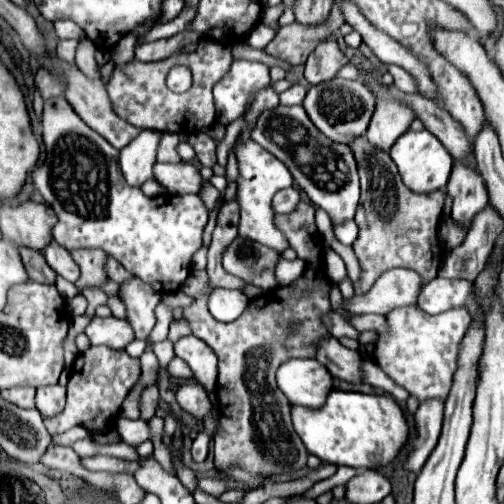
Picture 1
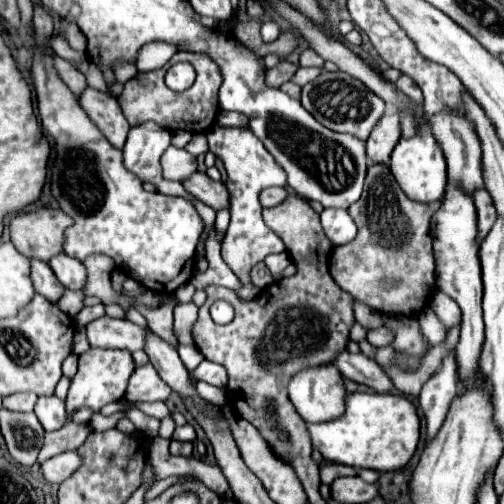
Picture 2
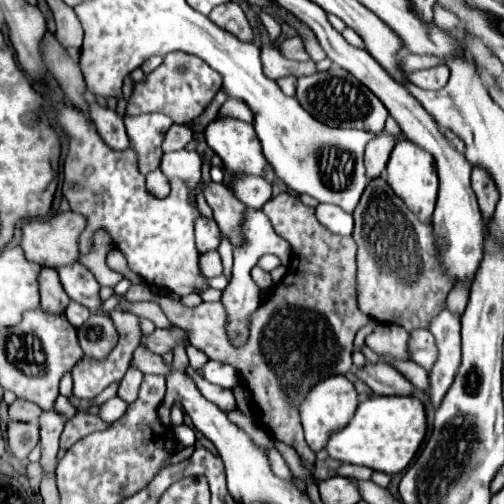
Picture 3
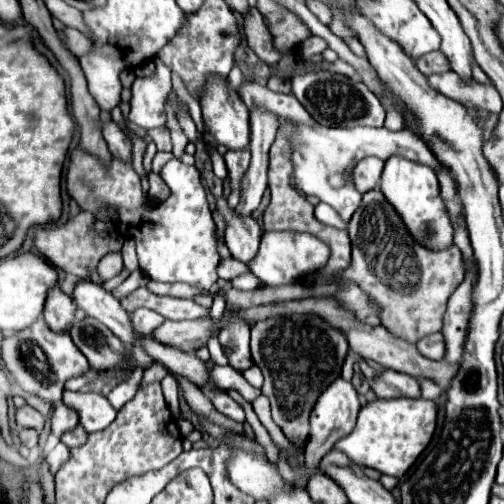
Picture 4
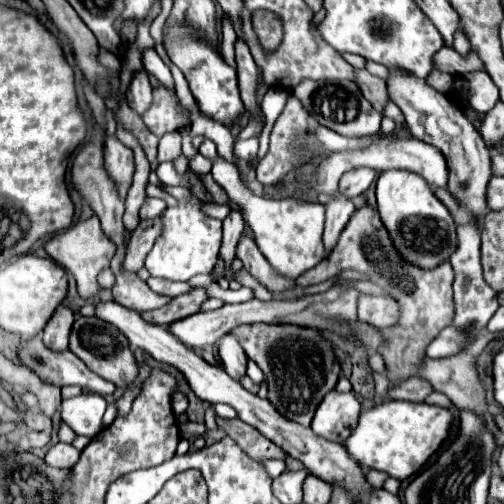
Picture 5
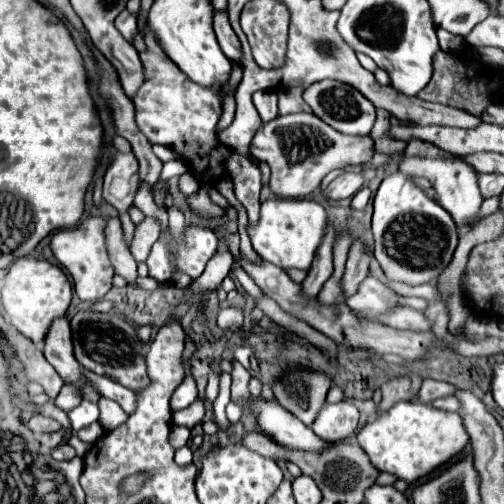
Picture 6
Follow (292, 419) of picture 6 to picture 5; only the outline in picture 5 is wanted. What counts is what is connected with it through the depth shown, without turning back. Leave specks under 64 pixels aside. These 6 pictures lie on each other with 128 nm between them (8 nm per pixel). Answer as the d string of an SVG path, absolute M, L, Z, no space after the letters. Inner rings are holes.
M100 302L96 306L96 316L100 316L102 320L114 324L118 330L122 330L132 346L140 346L140 348L144 348L144 352L148 352L158 362L170 364L170 366L178 368L186 376L190 388L194 390L194 394L200 400L204 400L208 404L218 404L218 402L230 404L238 412L240 420L244 420L246 424L254 426L258 432L262 432L268 440L272 440L276 446L280 446L292 458L300 460L310 470L310 474L322 478L324 482L340 484L340 486L348 488L356 496L366 492L366 498L362 502L368 502L372 486L366 482L366 478L364 478L364 474L360 470L360 464L350 458L350 454L346 452L346 448L342 444L336 444L336 442L330 442L326 438L320 438L310 428L304 428L302 424L296 424L294 420L284 420L284 416L280 416L280 412L276 412L272 408L270 400L260 398L258 394L250 394L248 390L242 388L240 382L232 380L222 368L210 366L198 352L194 352L192 348L186 348L184 344L180 344L180 340L176 340L176 336L172 336L168 332L168 326L152 324L152 322L144 320L136 310L124 308L118 302Z

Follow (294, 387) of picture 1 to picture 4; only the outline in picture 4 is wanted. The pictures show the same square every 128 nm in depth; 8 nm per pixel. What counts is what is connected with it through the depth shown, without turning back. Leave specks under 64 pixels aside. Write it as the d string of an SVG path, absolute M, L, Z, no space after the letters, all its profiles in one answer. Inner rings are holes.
M342 378L334 380L324 392L322 396L318 398L314 410L312 410L312 416L310 416L310 426L312 426L312 432L310 432L310 440L308 440L308 446L304 450L304 468L310 468L314 470L320 462L320 458L330 450L334 448L334 444L338 440L342 440L344 436L348 436L348 432L352 432L354 424L356 424L356 416L360 412L362 404L358 400L358 394L354 390L354 386Z

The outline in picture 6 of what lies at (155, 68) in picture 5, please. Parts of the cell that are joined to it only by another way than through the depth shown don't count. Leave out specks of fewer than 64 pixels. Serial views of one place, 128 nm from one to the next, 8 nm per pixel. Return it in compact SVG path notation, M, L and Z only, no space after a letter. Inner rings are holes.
M124 10L122 16L116 18L116 28L120 30L120 34L124 38L128 38L128 42L132 42L132 36L138 32L138 28L136 28L136 16L132 12Z

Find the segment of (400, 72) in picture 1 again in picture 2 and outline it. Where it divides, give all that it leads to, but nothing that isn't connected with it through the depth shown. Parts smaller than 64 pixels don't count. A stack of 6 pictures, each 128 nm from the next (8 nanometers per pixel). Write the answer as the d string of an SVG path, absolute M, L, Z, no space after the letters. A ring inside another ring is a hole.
M406 74L400 76L398 82L396 82L396 88L400 88L410 100L416 100L416 102L422 106L422 102L424 102L424 100L422 100L422 98L424 98L424 96L422 96L422 90L416 88L416 82L414 82L410 76L406 76Z

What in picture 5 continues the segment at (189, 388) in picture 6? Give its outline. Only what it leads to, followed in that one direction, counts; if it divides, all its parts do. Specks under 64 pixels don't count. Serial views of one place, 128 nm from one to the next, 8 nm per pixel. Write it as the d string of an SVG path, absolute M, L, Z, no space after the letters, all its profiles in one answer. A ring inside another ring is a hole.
M176 390L174 396L172 396L172 410L174 410L174 414L180 416L182 412L186 412L186 408L188 408L188 398L186 398L186 394L182 394L180 390Z

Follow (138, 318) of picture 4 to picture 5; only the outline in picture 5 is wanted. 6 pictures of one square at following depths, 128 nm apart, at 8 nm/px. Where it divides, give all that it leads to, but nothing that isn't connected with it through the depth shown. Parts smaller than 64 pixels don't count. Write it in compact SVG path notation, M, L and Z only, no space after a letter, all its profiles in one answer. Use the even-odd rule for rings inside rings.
M192 288L190 292L172 298L172 304L166 304L164 308L158 308L158 310L142 312L142 316L144 316L144 320L152 320L154 324L168 326L180 318L186 318L186 316L198 312L202 302L208 298L210 296L208 296L206 288Z

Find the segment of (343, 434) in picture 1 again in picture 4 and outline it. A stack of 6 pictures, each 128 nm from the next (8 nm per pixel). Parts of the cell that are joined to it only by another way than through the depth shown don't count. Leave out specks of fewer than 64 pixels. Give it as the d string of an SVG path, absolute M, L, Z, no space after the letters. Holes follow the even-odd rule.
M424 398L374 400L360 410L354 432L342 438L334 448L344 452L358 466L368 466L382 474L402 478L430 444L436 430L436 416L438 416L436 402Z

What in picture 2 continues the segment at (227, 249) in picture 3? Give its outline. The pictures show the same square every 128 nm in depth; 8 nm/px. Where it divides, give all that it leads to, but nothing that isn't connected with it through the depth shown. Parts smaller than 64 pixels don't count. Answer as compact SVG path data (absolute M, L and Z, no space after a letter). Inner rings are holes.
M230 207L216 213L215 228L225 235L230 223Z

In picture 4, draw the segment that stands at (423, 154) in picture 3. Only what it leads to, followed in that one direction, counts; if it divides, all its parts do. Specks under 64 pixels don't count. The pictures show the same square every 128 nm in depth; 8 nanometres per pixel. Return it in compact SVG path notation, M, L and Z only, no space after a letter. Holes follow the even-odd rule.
M394 156L384 164L380 190L384 192L384 198L396 208L398 216L404 220L404 226L408 228L408 232L412 234L414 240L420 240L420 244L424 244L426 248L432 248L432 250L448 248L452 244L454 226L452 226L452 220L440 198L438 178L432 172L432 168Z

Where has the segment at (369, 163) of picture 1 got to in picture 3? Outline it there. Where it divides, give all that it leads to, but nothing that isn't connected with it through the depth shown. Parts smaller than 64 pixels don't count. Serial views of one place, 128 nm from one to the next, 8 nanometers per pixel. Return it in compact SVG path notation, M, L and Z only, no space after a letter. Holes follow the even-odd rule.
M384 178L372 180L358 208L354 210L354 232L352 238L358 246L358 306L372 320L382 324L398 324L404 330L412 332L416 328L428 328L432 318L440 314L446 304L446 296L452 290L452 284L440 276L440 264L436 264L436 236L432 236L430 224L422 224L408 206L388 188Z

